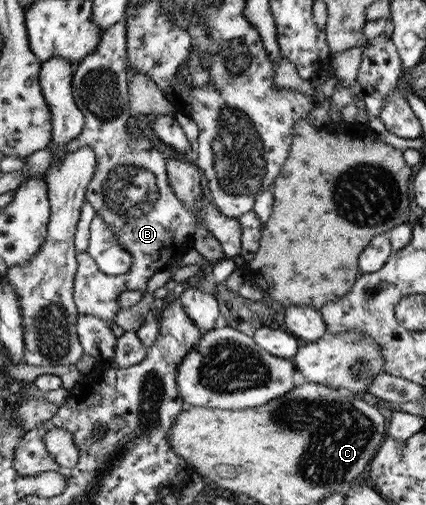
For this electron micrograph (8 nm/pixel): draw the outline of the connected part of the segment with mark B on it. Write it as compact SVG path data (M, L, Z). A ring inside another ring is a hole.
M120 20L116 22L116 24L106 28L103 30L102 38L100 38L100 44L98 44L98 48L92 52L92 54L88 54L84 60L82 60L81 64L76 66L74 70L73 79L72 79L72 94L76 103L76 106L80 109L80 112L83 112L85 116L85 125L83 131L80 133L80 136L76 138L76 140L72 140L72 142L68 142L68 146L66 146L66 153L70 153L76 151L76 149L80 149L80 145L90 145L92 149L94 149L96 155L96 170L92 175L92 180L90 184L87 186L88 192L85 195L85 200L88 201L92 208L96 211L96 216L100 216L102 220L104 220L104 224L108 224L108 228L112 228L112 234L116 234L116 238L118 238L118 244L122 244L124 248L126 248L128 253L132 254L133 258L133 266L131 270L126 274L122 274L119 276L108 276L102 272L96 265L94 259L90 256L89 252L83 251L79 252L76 255L77 260L77 271L74 278L73 285L73 300L77 309L77 312L80 316L94 316L105 320L107 323L112 322L114 318L116 318L117 313L121 311L121 305L119 304L119 297L122 292L128 290L138 290L139 292L145 293L147 289L148 281L159 272L158 270L162 270L165 268L174 268L176 263L176 258L182 259L186 254L189 254L194 249L194 232L196 232L196 222L198 222L198 218L202 220L202 224L206 226L206 230L210 230L212 232L212 236L220 242L222 246L222 251L227 257L236 257L240 255L241 252L241 236L242 236L242 225L240 225L240 221L237 218L230 218L224 213L220 212L220 209L214 205L211 201L210 197L207 195L206 191L205 196L200 199L200 207L198 209L192 209L192 207L186 207L180 199L174 194L170 183L167 178L167 170L166 170L166 159L164 159L164 155L162 152L159 152L154 146L152 146L152 142L149 139L145 139L144 137L138 138L136 137L135 142L131 142L130 135L128 135L128 131L126 131L126 125L128 124L128 118L133 114L129 104L129 94L128 94L128 76L129 76L129 60L127 57L127 28L125 25L126 22L124 20Z

